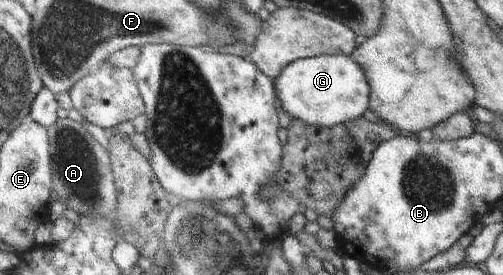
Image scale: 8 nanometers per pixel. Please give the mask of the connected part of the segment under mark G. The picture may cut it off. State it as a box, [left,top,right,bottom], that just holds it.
[274,54,371,127]

